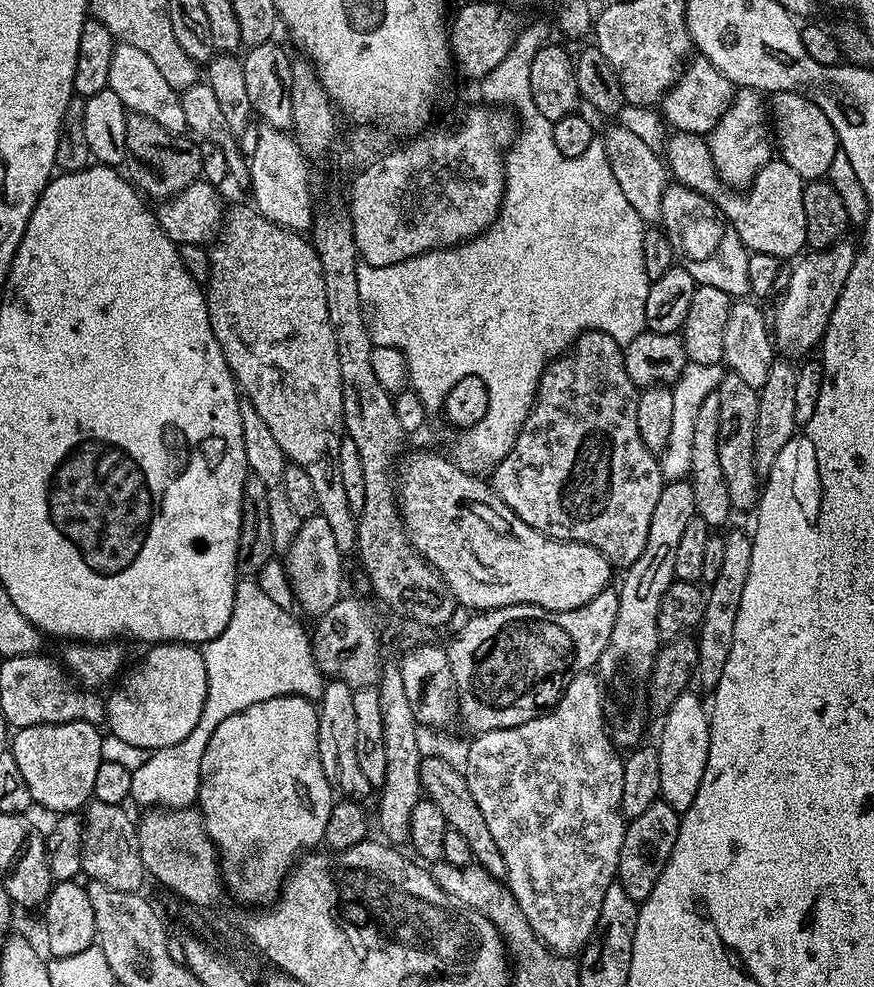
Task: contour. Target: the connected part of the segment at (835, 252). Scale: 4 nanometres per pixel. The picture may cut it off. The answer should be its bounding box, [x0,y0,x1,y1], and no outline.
[774,242,857,357]

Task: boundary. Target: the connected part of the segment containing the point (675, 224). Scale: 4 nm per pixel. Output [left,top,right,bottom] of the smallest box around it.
[660,184,749,298]

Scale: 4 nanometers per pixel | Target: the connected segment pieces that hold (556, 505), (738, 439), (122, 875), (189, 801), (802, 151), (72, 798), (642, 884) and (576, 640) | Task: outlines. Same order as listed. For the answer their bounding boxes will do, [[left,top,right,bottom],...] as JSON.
[[490,332,666,570],[714,374,762,513],[81,799,146,893],[130,578,325,809],[770,92,838,182],[10,720,104,814],[616,799,681,902],[446,586,619,734]]

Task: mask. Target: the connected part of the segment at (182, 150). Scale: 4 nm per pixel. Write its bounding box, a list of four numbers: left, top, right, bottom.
[124,112,202,202]

